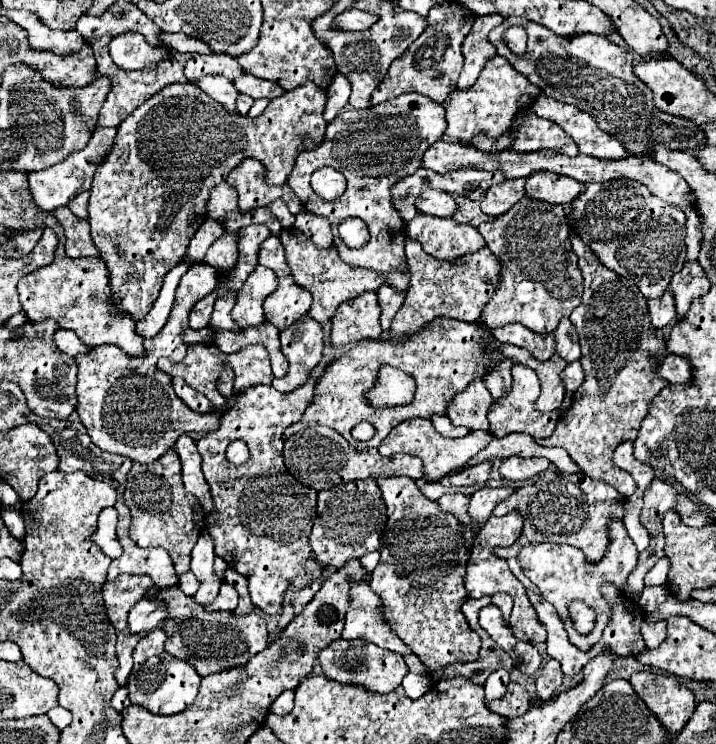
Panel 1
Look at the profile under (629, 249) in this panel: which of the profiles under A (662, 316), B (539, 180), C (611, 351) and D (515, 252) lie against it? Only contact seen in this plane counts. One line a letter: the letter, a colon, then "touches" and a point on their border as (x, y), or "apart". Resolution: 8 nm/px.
A: touches (659, 296)
B: touches (577, 196)
C: touches (606, 266)
D: touches (568, 219)

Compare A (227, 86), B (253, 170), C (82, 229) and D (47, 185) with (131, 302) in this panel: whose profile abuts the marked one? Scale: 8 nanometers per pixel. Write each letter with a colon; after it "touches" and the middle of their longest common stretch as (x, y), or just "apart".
A: touches (214, 99)
B: touches (264, 167)
C: touches (92, 238)
D: touches (103, 159)

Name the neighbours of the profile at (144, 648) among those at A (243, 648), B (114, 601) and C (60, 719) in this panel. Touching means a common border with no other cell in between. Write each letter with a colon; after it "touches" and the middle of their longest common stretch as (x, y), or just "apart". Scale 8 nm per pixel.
A: touches (166, 637)
B: apart
C: apart

